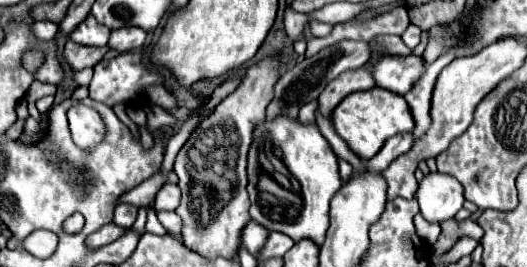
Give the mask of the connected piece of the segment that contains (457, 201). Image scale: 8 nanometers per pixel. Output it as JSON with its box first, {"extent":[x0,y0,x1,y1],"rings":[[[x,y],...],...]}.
{"extent":[417,172,463,225],"rings":[[[430,172],[423,177],[423,181],[419,181],[417,201],[421,207],[421,215],[429,223],[441,225],[447,219],[453,219],[459,209],[463,209],[463,185],[451,175]]]}

